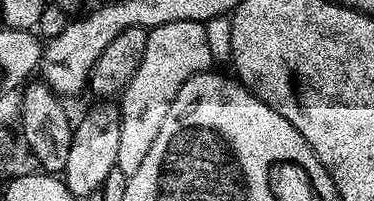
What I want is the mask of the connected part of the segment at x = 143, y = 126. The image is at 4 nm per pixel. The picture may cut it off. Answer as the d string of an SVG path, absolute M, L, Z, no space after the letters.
M180 20L148 30L140 65L119 99L121 115L117 168L127 174L137 173L162 130L180 87L197 73L208 72L213 64L204 22Z

